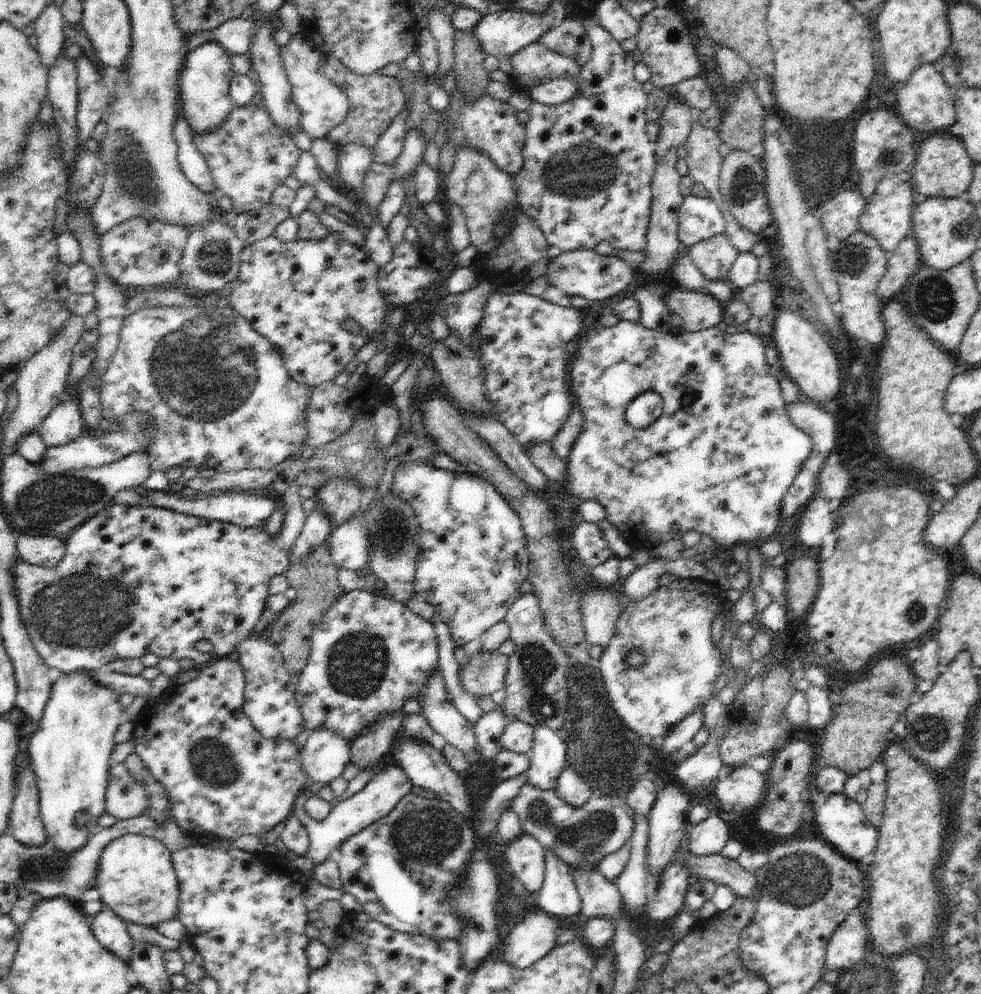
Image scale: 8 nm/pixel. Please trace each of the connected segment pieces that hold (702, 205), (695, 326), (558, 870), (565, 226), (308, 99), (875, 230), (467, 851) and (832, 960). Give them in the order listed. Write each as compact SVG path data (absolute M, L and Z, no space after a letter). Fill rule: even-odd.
M685 196L679 208L679 218L677 218L679 242L691 248L701 240L723 234L727 226L723 218L725 216L719 212L719 208L711 198Z
M669 290L663 296L663 304L667 304L669 312L675 312L683 318L685 332L701 332L707 328L715 328L723 316L721 306L711 294L705 292L685 292L685 290Z
M551 850L545 852L545 880L535 896L535 910L563 920L577 916L583 910L583 900L573 882L569 864L565 864Z
M583 20L587 36L591 40L591 60L581 68L579 76L575 78L579 82L579 90L575 92L575 96L559 106L545 106L545 104L537 104L533 102L529 106L529 122L525 124L525 144L523 144L523 168L517 176L513 176L515 182L515 194L517 194L517 202L519 208L535 220L535 224L539 226L539 230L543 232L547 244L553 248L553 252L575 252L575 250L593 250L593 246L601 240L609 242L613 246L613 250L631 250L637 252L641 250L641 246L647 242L647 224L649 224L649 214L651 214L651 180L653 180L653 172L655 172L655 144L649 142L649 138L645 136L645 126L647 126L647 94L641 90L643 84L639 84L633 78L633 64L637 60L637 54L627 54L621 50L619 42L615 42L609 32L605 32L605 28L601 28L599 22L593 20Z
M297 34L293 36L293 40L289 44L285 44L281 48L281 58L283 58L283 68L287 72L289 84L291 84L291 94L293 94L293 102L299 108L299 128L311 136L311 140L321 140L325 138L329 132L333 132L347 116L351 102L347 98L347 94L335 86L333 80L325 78L325 74L321 72L321 66L325 62L325 56L317 50L317 46L311 42L311 38L297 38Z
M897 176L891 178L883 178L873 196L867 200L867 208L863 208L861 216L859 216L859 230L867 232L871 238L877 240L879 248L883 248L885 252L893 252L901 240L905 240L909 236L911 230L911 216L915 212L915 192L913 192L913 184L911 182L901 182Z
M409 792L407 796L403 796L403 800L399 800L399 804L391 810L389 816L385 816L383 820L373 822L369 828L365 828L363 832L351 836L349 840L345 840L345 842L341 844L341 848L337 850L337 856L335 856L335 858L337 858L337 864L339 864L339 880L341 880L339 888L341 888L343 892L355 896L355 900L357 900L357 902L361 904L361 908L363 908L363 914L369 914L373 920L377 920L377 922L389 926L389 928L395 930L395 932L411 934L411 936L427 936L429 940L433 940L433 938L435 938L435 940L449 940L449 938L455 938L455 940L459 942L461 932L463 932L463 928L465 928L465 920L459 920L459 916L455 916L457 910L455 910L455 906L451 904L449 890L451 890L451 886L453 886L453 890L457 890L457 886L461 884L461 880L465 880L465 876L467 876L467 872L469 872L469 864L471 864L473 852L475 852L475 822L467 820L461 812L457 812L455 808L451 808L451 804L447 804L447 802L443 802L443 800L437 800L437 798L435 798L435 800L425 800L425 798L419 798L419 796L415 796L415 794Z
M853 908L827 942L823 974L831 970L853 970L857 964L861 966L865 948L869 948L867 924L863 922L859 908Z

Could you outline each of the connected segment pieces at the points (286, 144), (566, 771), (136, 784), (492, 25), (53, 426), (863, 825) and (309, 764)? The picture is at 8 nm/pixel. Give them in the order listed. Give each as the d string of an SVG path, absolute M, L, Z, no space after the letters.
M233 106L219 128L209 134L193 134L191 140L195 150L205 156L217 198L227 196L231 200L231 212L237 216L265 208L271 202L273 192L293 174L297 158L301 156L301 150L295 148L291 136L277 128L265 106Z
M567 764L563 766L563 772L557 778L555 794L557 794L557 798L561 798L565 804L569 804L573 808L581 808L581 804L593 796L587 782Z
M125 762L115 764L111 770L111 786L107 792L107 814L113 814L123 822L143 816L147 812L147 806L147 786L133 776Z
M549 4L549 8L543 14L531 14L531 12L515 12L515 10L507 10L507 12L495 12L495 14L487 14L479 20L477 28L473 30L477 42L481 44L481 48L485 50L487 56L495 56L495 58L511 58L515 56L519 50L527 48L529 44L535 44L549 28L553 22L553 6Z
M63 398L63 402L51 412L45 424L39 428L45 444L51 448L69 446L87 434L83 404L75 398Z
M843 792L839 796L831 794L821 808L815 808L815 822L819 826L823 840L829 846L833 846L833 850L837 850L841 856L845 856L847 860L851 860L855 864L859 864L865 854L875 852L875 848L877 848L879 830L873 828L871 824L867 824L861 804L855 800L849 800Z
M311 732L299 750L301 772L307 776L305 784L311 786L313 782L321 782L325 786L337 778L343 772L343 766L349 764L349 750L351 744L345 738L335 736L335 732Z

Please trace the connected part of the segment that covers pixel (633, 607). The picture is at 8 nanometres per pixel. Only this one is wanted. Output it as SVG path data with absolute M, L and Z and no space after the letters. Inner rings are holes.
M681 578L679 582L669 584L669 588L661 586L661 590L651 594L649 598L643 598L641 602L627 604L627 608L623 610L623 614L615 624L615 636L609 640L601 658L595 662L611 710L617 714L621 724L625 724L625 730L635 732L639 738L651 736L657 742L687 714L691 714L699 706L707 706L707 702L717 692L717 688L725 682L721 672L719 650L713 648L709 640L709 626L715 618L715 612L717 610L723 612L721 604L723 604L723 592L695 578L693 580ZM635 648L639 648L645 654L645 664L639 668L631 668L625 662L627 654L631 654Z

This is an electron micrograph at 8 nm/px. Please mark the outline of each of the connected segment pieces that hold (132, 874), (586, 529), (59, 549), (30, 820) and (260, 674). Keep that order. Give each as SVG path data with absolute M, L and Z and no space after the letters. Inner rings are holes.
M129 834L113 840L103 852L97 876L97 890L107 910L117 912L129 924L147 928L155 928L175 918L179 910L179 878L171 860L173 856L159 838Z
M579 522L571 528L571 548L577 552L577 558L585 568L593 570L595 566L607 562L609 558L615 558L615 554L609 550L607 542L601 538L597 524Z
M19 536L21 560L39 568L57 568L67 556L67 538Z
M29 766L19 774L17 784L17 798L15 808L11 814L11 826L13 836L31 848L43 848L49 842L47 824L43 822L41 814L41 788L39 788L39 776Z
M245 638L233 654L235 662L241 664L245 676L245 690L243 690L243 712L255 726L255 730L265 736L267 740L291 740L303 732L301 712L295 702L295 684L299 676L293 676L283 666L283 656L271 640L257 640Z

